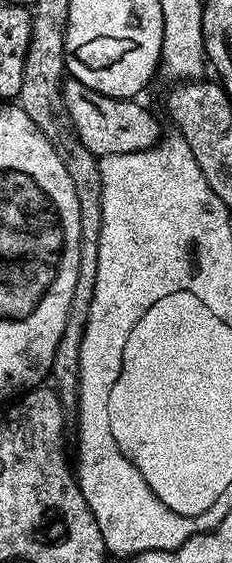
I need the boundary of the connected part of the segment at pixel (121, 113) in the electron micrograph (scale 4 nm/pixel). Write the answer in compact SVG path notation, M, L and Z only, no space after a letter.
M68 77L63 84L65 108L75 125L81 144L99 158L121 156L125 152L141 152L160 141L159 122L138 101L129 98L110 98L85 88L76 78Z

